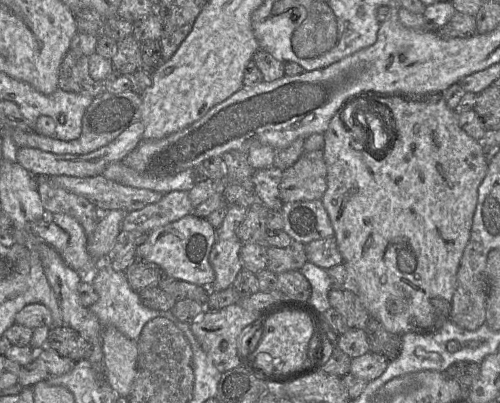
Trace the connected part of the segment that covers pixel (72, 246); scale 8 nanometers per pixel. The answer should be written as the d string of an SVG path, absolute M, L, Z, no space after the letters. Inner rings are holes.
M63 213L49 217L69 235L66 249L59 253L65 264L77 272L96 269L87 251L88 239L82 225L74 217Z

